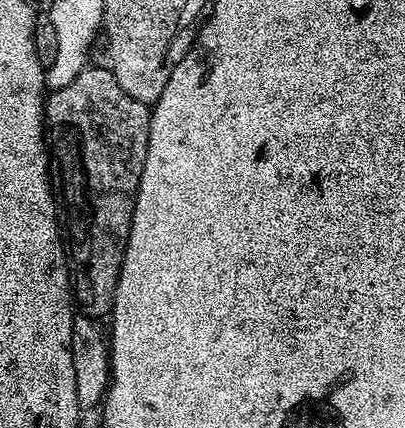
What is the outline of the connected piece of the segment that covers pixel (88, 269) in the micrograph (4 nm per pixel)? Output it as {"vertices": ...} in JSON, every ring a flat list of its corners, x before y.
{"vertices":[[87,67,83,73,76,75,76,79,72,79,72,83,68,83,68,87,53,90,53,92,45,98,44,133,48,138,48,165,52,170,52,184,56,194,60,228,64,234,64,248,68,258,68,268,72,282,72,297,80,306,80,309,80,304,82,304,81,312,85,314,85,316,102,319,111,312,114,296,116,295,116,283,118,282,118,276,120,275,122,264,124,263,126,244,128,243,128,235,130,234,132,219,134,218,134,204,138,198,138,188,140,187,140,179,144,171,144,159,148,155,150,114,152,109,147,102,141,101,140,99,132,99,132,95,128,95,128,91,124,91,124,87,120,87,120,83,116,83,114,74,110,72,109,68,94,68,95,67]]}

